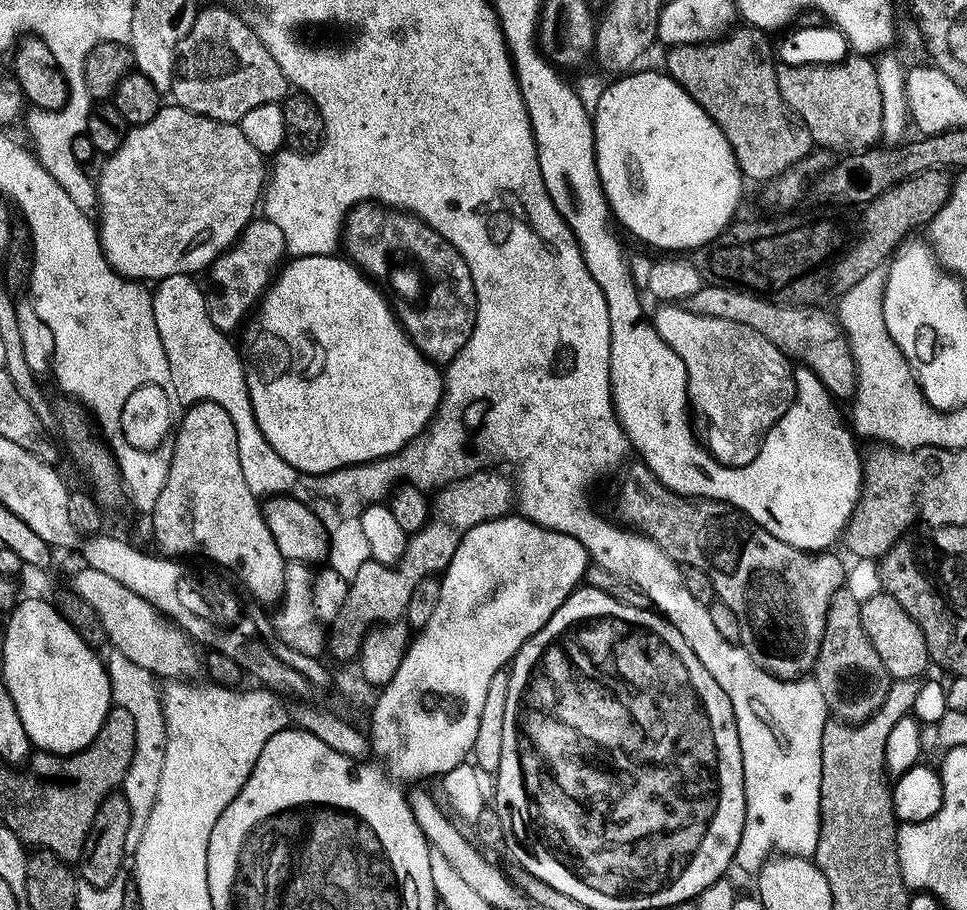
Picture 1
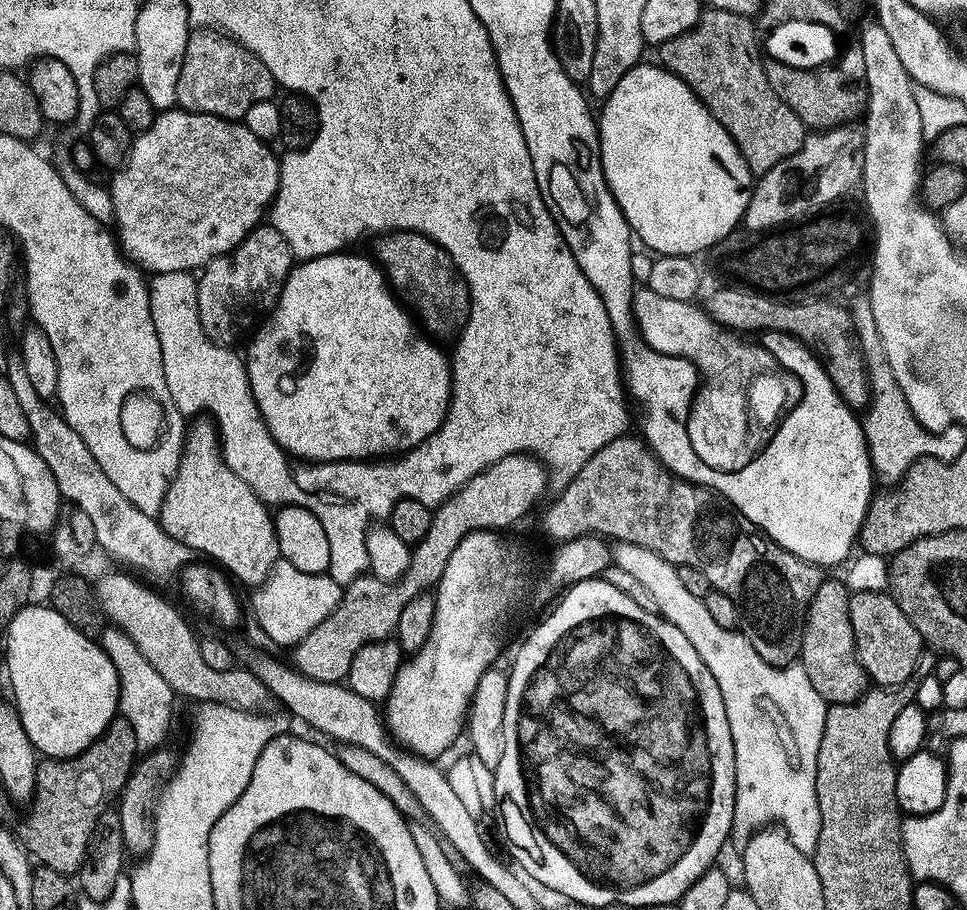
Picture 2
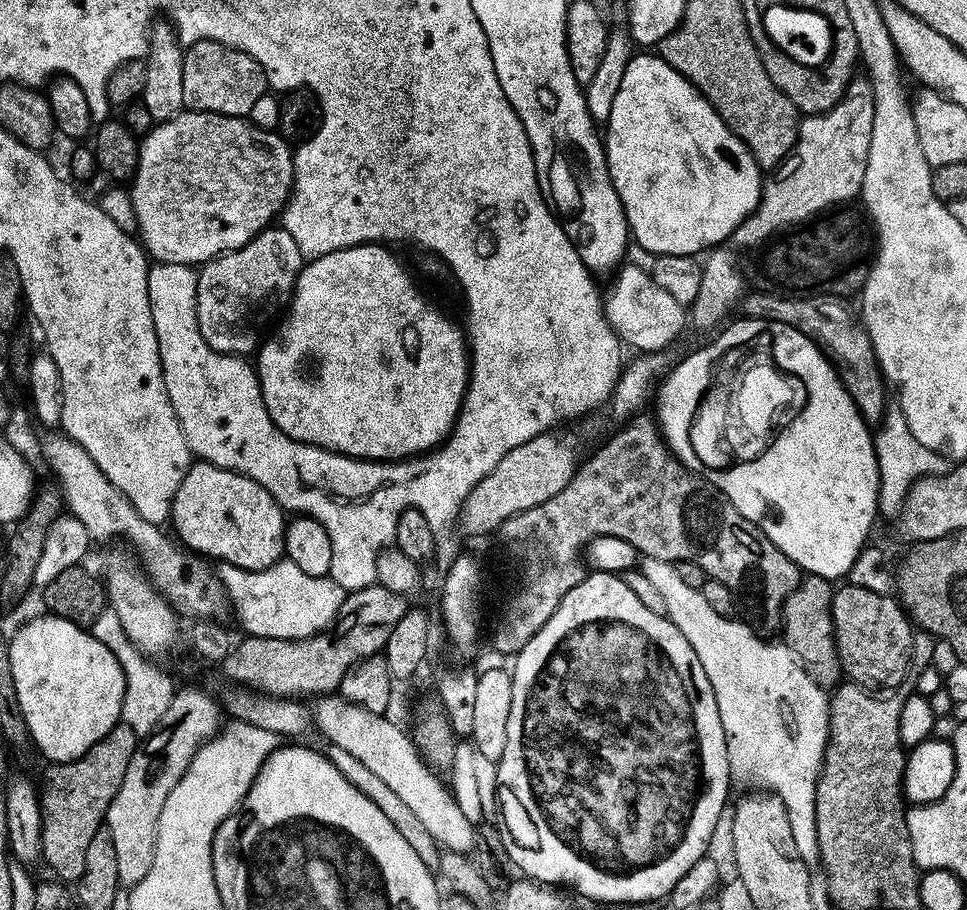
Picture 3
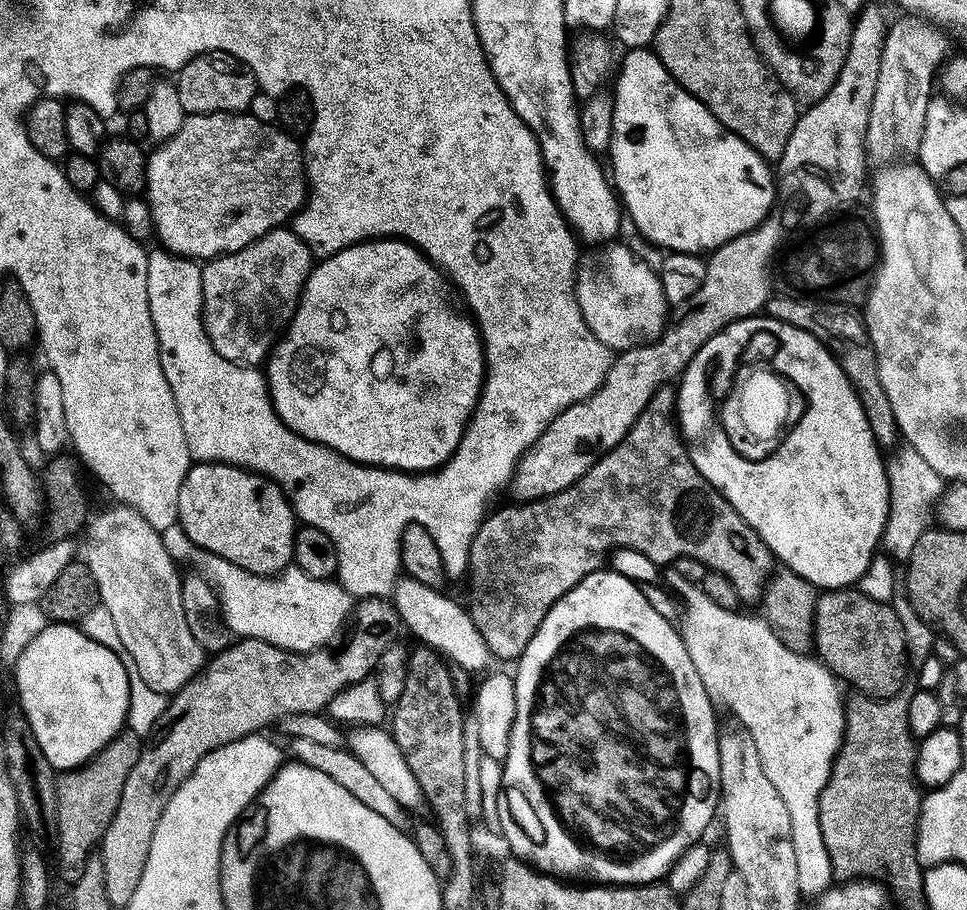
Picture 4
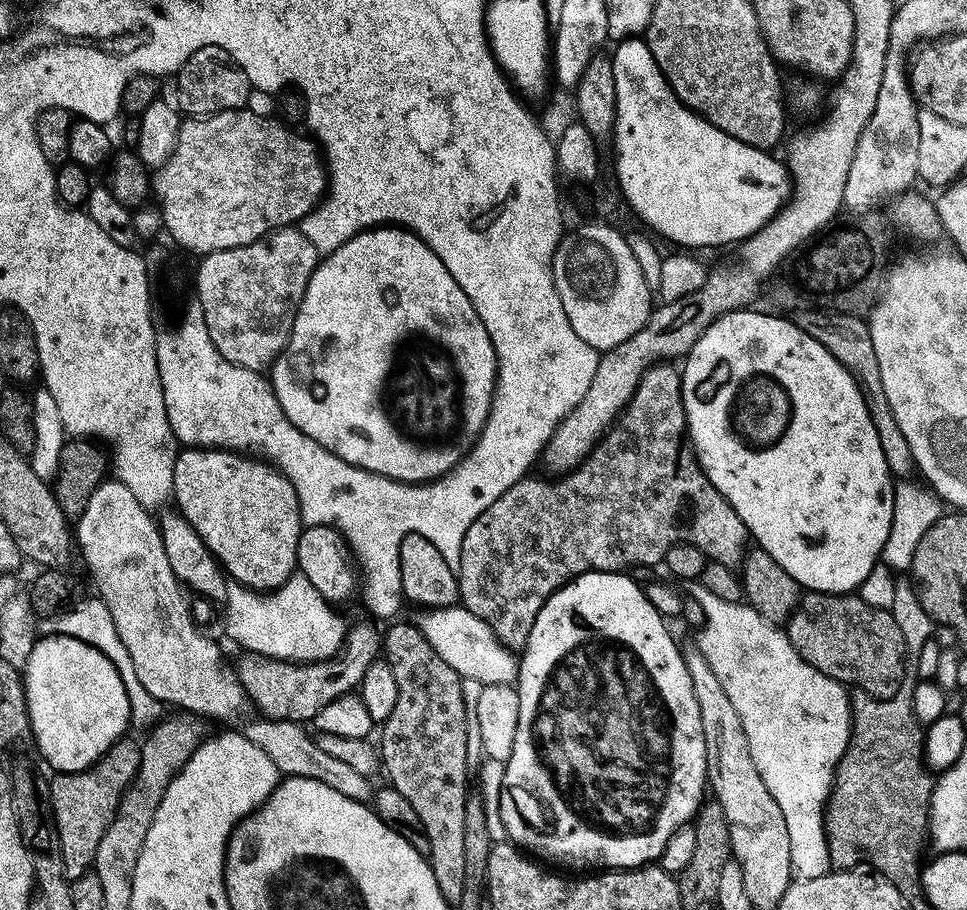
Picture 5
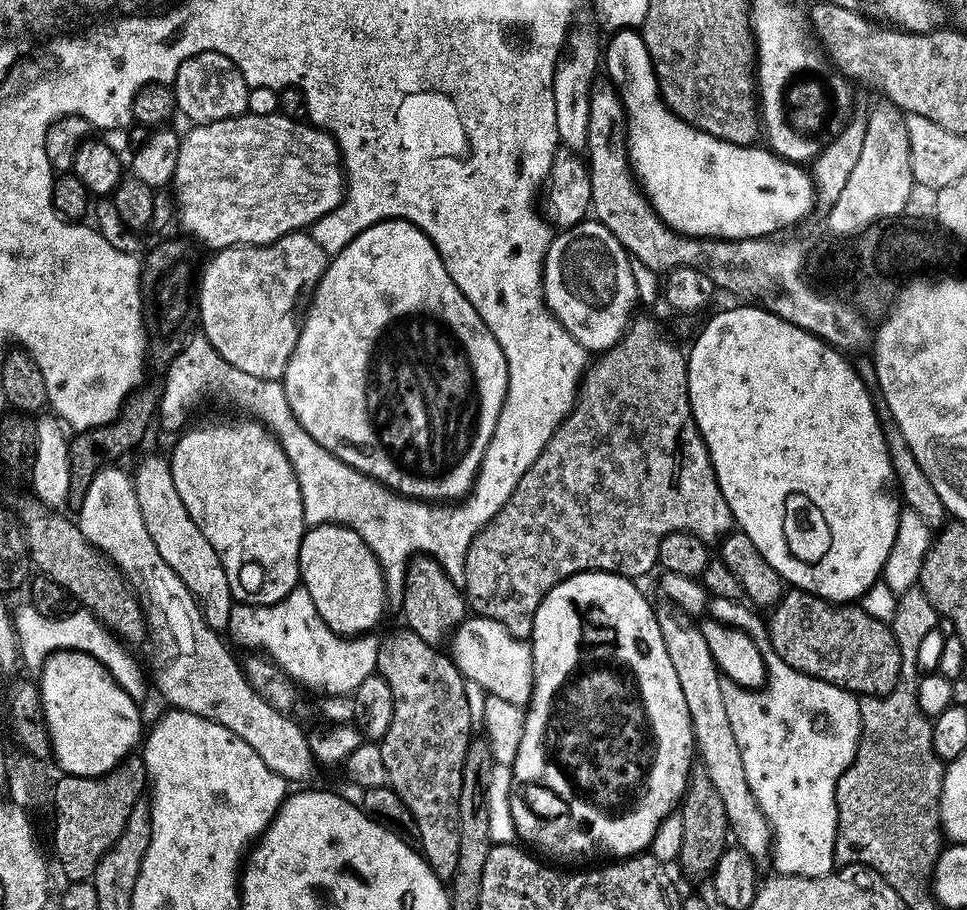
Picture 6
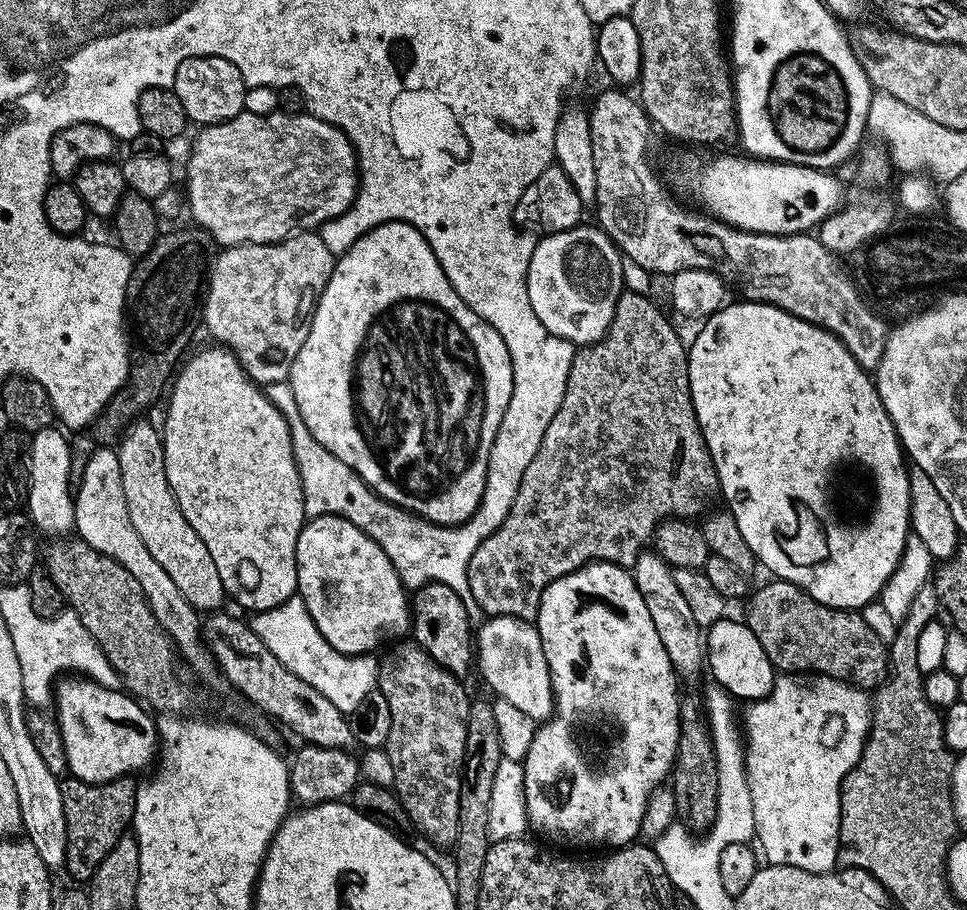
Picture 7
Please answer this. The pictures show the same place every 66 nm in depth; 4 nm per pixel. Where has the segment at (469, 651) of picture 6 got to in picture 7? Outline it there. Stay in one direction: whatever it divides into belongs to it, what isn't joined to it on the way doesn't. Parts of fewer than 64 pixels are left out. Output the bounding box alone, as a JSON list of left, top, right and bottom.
[474,616,554,722]

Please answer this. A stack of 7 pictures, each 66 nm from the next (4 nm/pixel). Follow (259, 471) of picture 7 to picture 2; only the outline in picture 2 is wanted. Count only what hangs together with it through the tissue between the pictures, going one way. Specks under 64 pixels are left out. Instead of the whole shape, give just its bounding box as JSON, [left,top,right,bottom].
[158,418,280,586]

